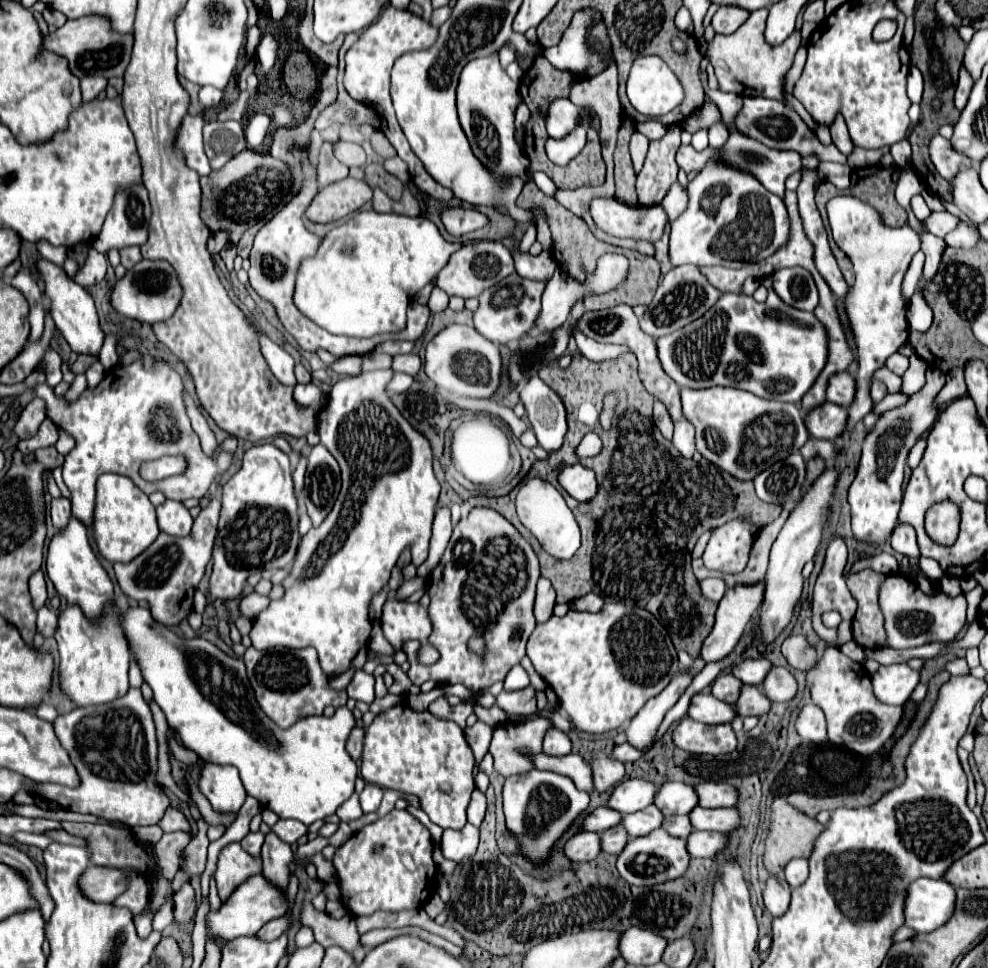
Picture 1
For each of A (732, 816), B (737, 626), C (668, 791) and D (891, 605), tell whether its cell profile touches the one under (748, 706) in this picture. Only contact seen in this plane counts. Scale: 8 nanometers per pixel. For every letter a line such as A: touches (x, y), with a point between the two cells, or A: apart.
A: apart
B: apart
C: apart
D: apart

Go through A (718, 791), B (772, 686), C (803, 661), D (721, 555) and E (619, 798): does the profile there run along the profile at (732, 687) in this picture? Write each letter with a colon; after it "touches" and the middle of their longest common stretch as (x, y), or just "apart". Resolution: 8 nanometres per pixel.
A: apart
B: apart
C: apart
D: apart
E: apart

